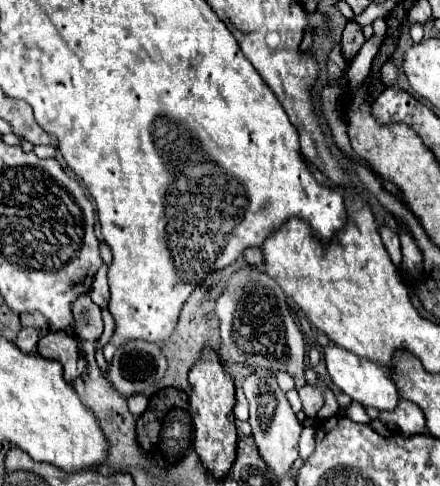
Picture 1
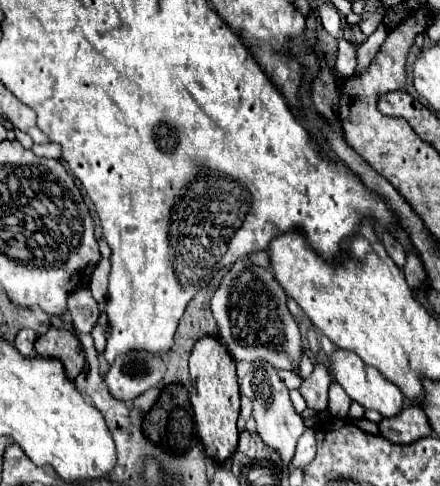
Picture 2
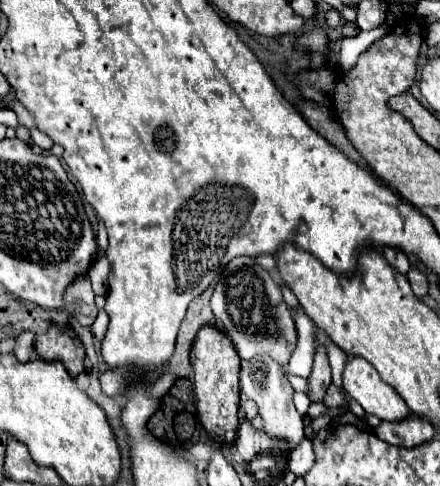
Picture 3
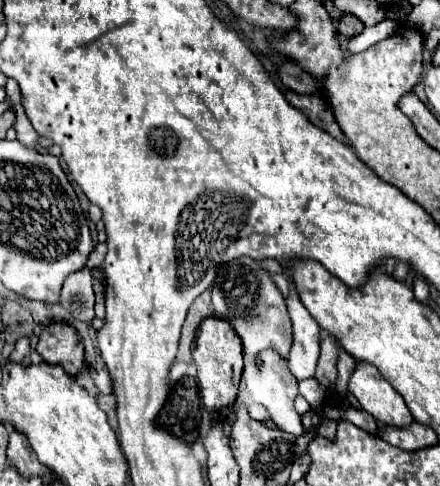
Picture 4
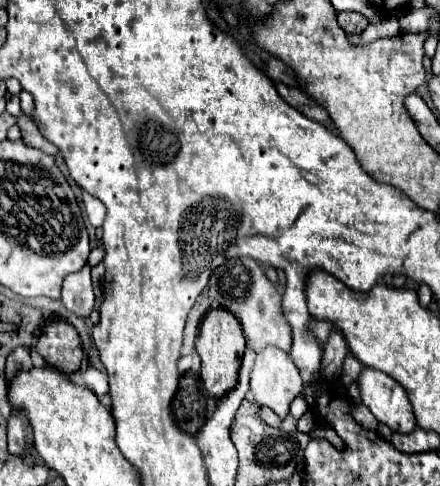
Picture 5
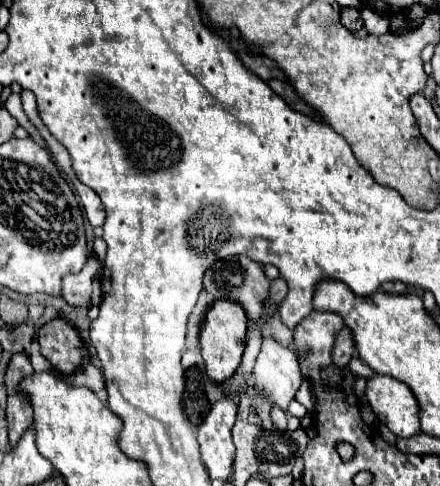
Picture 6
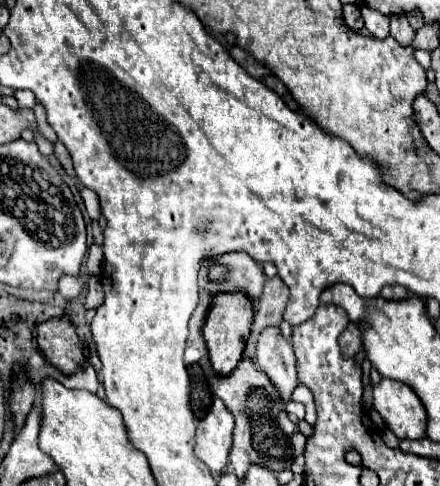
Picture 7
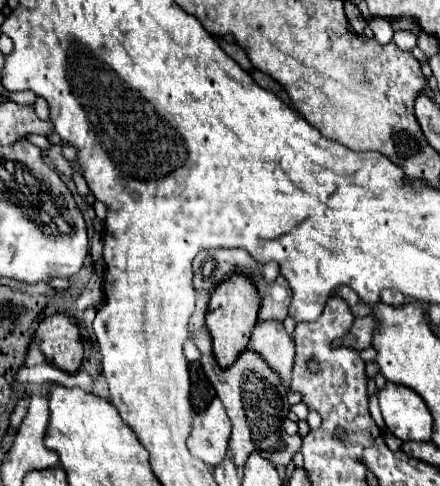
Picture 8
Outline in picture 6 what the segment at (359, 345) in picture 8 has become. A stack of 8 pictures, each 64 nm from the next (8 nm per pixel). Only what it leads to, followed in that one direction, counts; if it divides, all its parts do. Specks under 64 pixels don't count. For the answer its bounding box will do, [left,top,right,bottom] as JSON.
[332,328,354,368]

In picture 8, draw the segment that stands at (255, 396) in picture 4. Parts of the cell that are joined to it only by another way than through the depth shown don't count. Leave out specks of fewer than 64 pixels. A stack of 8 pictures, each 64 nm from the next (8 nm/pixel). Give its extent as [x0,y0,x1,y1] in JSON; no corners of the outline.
[252,322,294,390]

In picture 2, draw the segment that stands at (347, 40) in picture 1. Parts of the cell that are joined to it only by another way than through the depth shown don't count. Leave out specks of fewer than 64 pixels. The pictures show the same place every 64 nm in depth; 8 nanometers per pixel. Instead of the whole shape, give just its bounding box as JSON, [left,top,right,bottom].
[343,24,366,44]

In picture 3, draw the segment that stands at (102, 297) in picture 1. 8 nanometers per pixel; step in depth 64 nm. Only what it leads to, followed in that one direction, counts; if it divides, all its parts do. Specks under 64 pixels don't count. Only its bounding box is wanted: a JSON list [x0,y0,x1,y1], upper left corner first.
[88,256,110,294]

